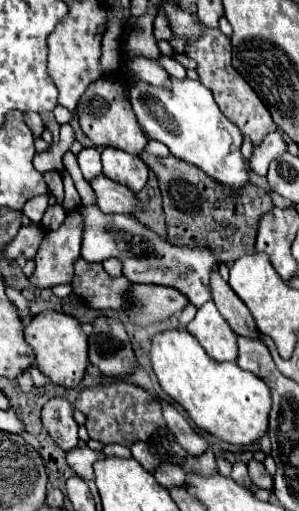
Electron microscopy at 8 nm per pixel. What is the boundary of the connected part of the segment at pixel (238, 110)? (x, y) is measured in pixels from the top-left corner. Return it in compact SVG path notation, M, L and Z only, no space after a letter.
M203 26L203 34L197 42L187 46L187 56L197 60L197 74L199 80L213 92L213 98L221 112L239 126L241 134L251 138L253 144L259 144L265 134L275 132L277 126L271 120L269 110L261 104L261 98L253 92L253 88L243 80L243 76L231 66L231 42L219 28Z

